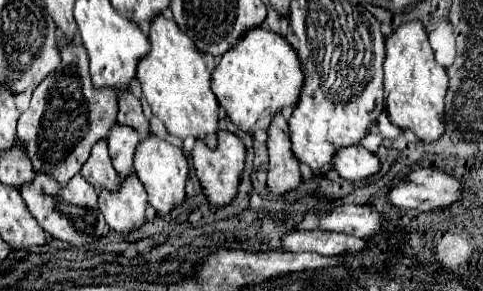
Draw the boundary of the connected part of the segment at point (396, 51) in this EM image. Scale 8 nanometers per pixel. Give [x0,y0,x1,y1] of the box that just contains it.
[384,19,448,141]

